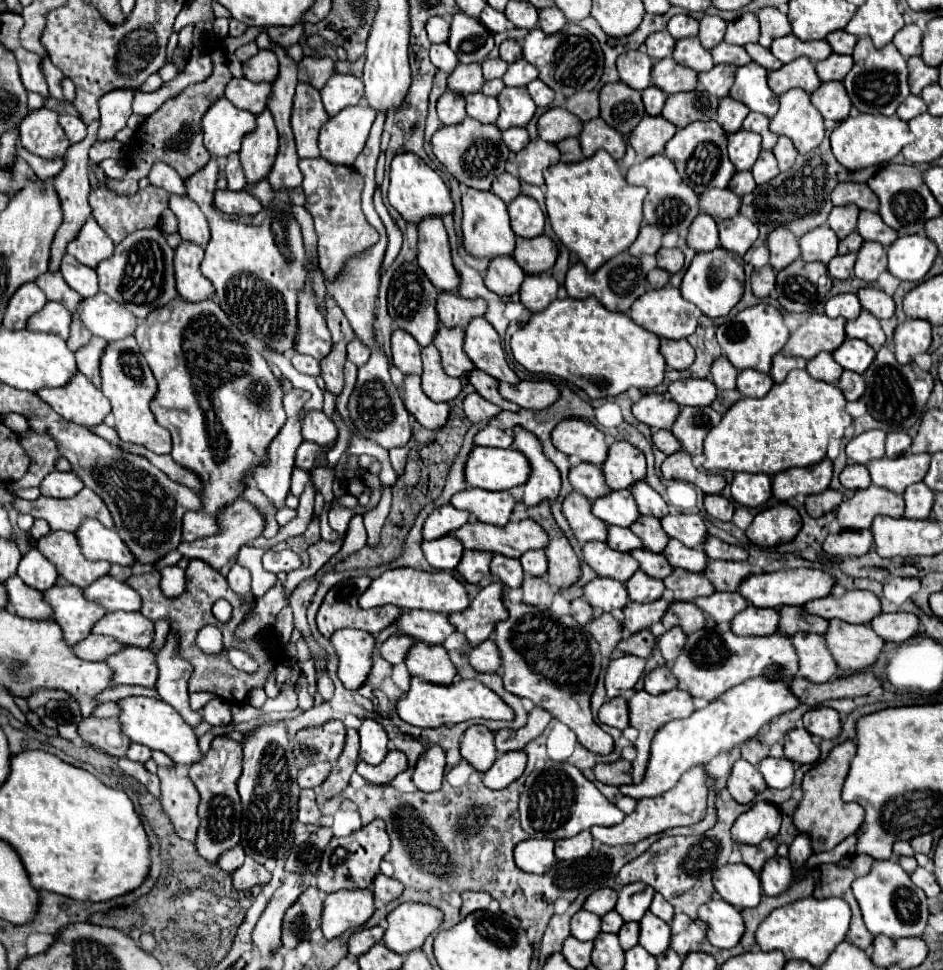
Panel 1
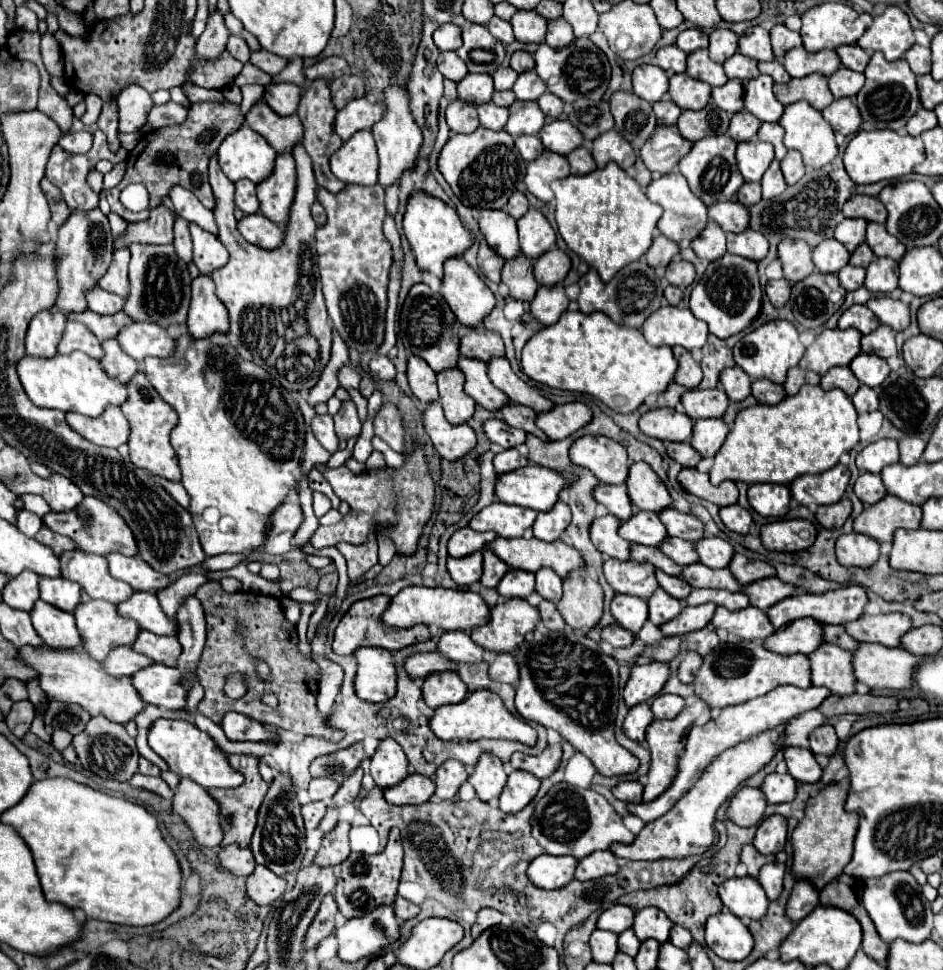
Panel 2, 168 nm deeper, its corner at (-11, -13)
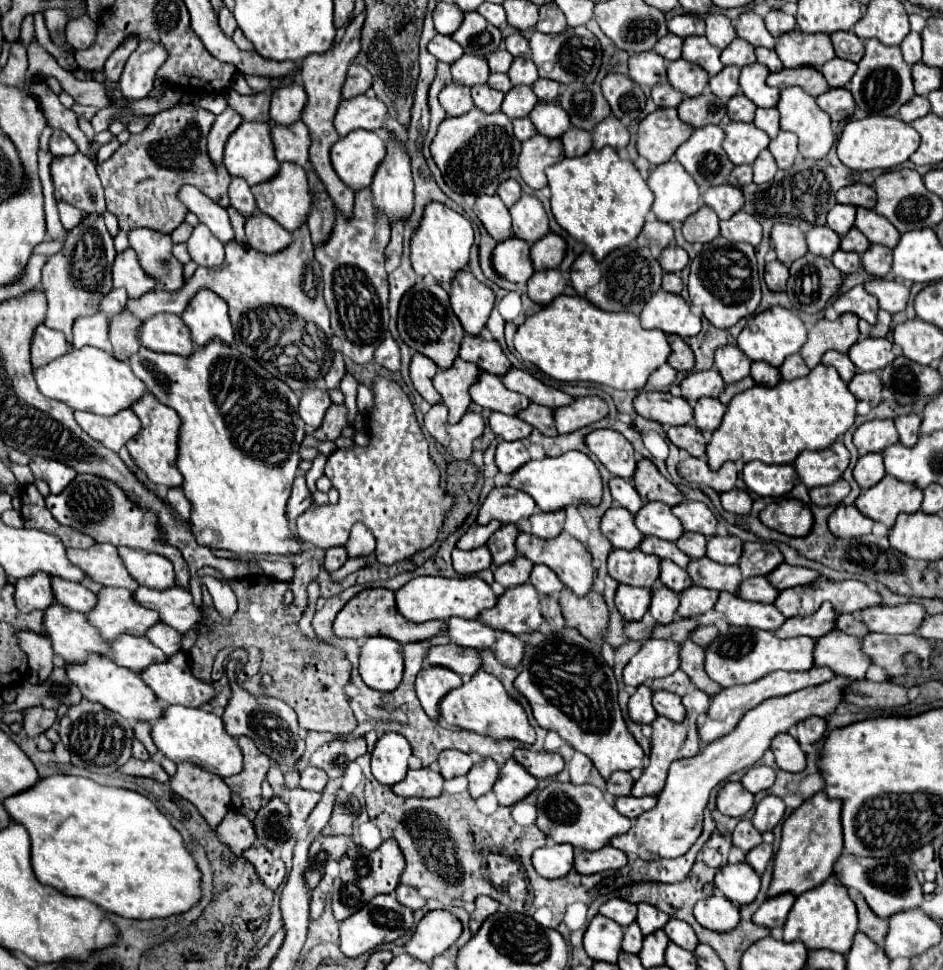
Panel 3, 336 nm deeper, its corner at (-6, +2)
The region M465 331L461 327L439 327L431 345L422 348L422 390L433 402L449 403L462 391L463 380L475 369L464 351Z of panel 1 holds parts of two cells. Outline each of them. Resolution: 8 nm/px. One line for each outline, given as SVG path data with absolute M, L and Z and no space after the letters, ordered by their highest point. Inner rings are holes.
M439 327L433 345L441 355L445 373L464 380L475 369L473 362L464 351L465 331L461 327Z
M431 345L422 348L422 390L433 402L449 403L462 391L463 380L445 373L440 352Z

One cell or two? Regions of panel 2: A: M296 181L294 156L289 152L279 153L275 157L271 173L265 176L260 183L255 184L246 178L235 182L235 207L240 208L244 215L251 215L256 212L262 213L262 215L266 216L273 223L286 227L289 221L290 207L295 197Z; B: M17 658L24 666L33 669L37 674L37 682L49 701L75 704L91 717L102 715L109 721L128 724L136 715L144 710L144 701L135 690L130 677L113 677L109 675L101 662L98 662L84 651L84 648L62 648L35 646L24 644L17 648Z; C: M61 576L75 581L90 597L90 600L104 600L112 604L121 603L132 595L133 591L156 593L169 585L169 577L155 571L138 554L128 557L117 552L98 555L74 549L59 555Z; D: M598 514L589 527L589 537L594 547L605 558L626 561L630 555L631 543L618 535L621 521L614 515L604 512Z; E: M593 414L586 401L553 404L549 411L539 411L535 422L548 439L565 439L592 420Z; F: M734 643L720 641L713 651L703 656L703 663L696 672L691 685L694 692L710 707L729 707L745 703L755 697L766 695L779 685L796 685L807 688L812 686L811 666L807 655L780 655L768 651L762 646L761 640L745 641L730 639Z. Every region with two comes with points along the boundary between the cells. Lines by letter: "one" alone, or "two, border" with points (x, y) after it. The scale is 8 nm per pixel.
A: two, border (256, 184), (255, 189), (259, 211)
B: one
C: two, border (105, 555), (107, 570), (115, 578), (124, 580), (133, 590)
D: one
E: one
F: one

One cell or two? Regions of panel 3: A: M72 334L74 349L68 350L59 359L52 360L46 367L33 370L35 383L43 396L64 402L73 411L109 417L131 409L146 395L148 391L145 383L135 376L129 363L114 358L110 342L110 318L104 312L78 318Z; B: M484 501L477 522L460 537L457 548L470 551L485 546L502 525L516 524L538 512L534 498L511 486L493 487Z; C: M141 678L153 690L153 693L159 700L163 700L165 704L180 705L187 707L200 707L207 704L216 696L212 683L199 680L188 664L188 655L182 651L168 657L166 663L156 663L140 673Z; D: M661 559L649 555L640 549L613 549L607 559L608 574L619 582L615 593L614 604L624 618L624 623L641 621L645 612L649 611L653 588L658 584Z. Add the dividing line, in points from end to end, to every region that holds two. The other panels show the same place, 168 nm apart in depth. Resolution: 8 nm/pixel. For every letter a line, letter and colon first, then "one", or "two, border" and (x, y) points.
A: two, border (74, 349), (83, 346), (93, 346), (103, 349), (112, 355)
B: two, border (476, 523), (485, 524), (492, 519), (496, 519), (502, 524)
C: one
D: two, border (619, 584), (625, 583), (652, 588)

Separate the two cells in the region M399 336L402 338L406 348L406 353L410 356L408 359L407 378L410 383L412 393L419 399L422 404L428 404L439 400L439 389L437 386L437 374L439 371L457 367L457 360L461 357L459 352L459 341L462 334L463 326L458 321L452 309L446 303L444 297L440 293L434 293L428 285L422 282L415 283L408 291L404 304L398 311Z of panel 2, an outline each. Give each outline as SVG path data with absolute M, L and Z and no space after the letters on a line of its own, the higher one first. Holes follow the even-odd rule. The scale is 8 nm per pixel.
M422 282L415 283L408 291L404 304L398 311L399 336L402 338L409 356L417 355L424 359L433 371L457 367L457 360L461 357L459 341L463 326L458 321L452 309L440 293L434 293L428 285Z
M417 355L408 359L407 378L412 393L422 404L439 400L437 373Z

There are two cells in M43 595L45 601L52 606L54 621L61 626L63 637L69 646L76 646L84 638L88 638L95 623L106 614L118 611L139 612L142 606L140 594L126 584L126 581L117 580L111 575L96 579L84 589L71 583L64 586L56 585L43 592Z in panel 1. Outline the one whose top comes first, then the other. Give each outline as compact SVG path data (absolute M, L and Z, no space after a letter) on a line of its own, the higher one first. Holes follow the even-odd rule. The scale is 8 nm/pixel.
M111 575L96 579L93 584L84 588L84 593L89 601L96 602L108 613L141 610L140 594L126 584L126 581L117 580Z
M74 584L53 586L43 592L44 599L54 611L54 621L61 626L63 637L69 646L76 646L92 633L95 623L108 612L96 602L89 601L84 589Z

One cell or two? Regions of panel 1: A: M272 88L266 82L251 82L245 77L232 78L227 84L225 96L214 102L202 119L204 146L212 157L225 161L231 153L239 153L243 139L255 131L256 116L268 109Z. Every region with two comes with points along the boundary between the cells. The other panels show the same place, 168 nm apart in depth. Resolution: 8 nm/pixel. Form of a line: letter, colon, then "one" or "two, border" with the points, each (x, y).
A: two, border (224, 97), (238, 109), (245, 109), (255, 116)

